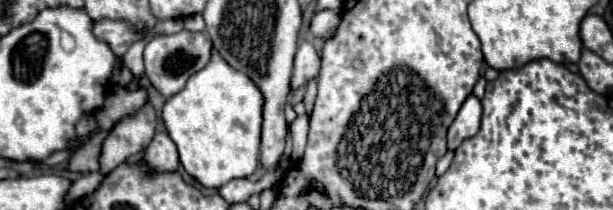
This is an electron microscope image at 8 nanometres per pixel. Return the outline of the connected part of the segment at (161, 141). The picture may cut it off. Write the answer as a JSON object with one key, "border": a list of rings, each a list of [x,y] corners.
{"border":[[[156,131],[154,139],[144,151],[144,161],[150,165],[152,171],[176,171],[180,165],[176,143],[168,137],[166,131]]]}

